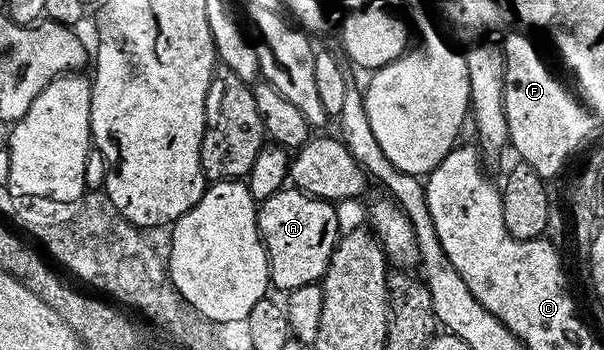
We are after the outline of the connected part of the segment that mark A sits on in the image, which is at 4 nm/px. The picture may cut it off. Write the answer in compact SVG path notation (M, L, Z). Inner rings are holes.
M284 186L267 200L261 201L257 205L257 210L258 233L262 235L262 241L268 254L271 285L275 289L279 288L279 293L285 294L296 290L296 286L319 283L322 275L328 270L328 262L332 258L340 235L334 204L329 200L322 200L318 196L310 196L307 192L301 192L299 188Z

